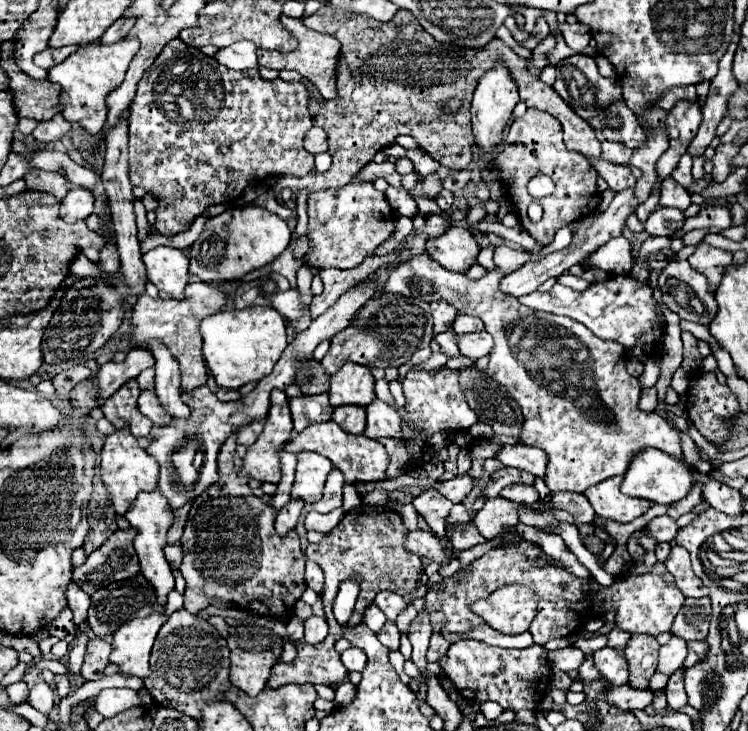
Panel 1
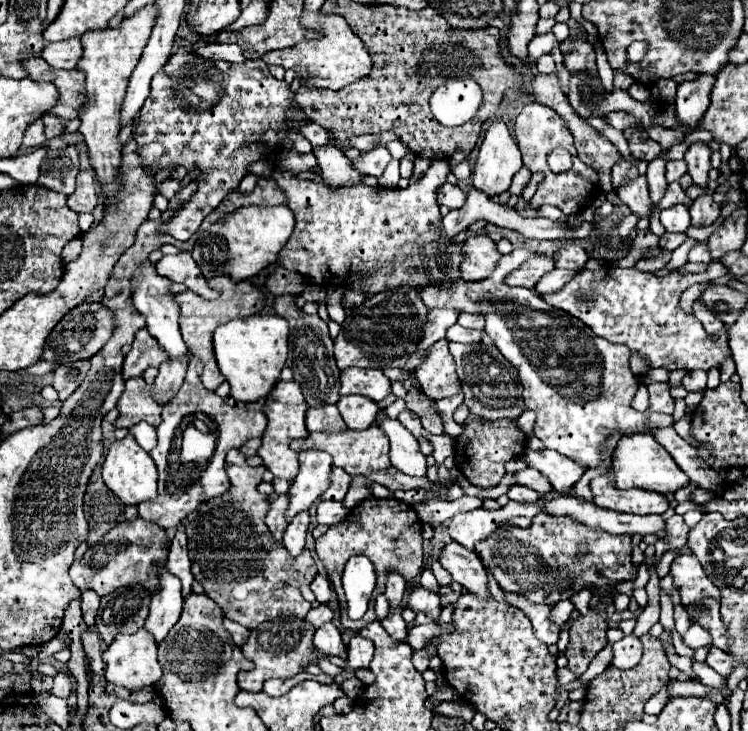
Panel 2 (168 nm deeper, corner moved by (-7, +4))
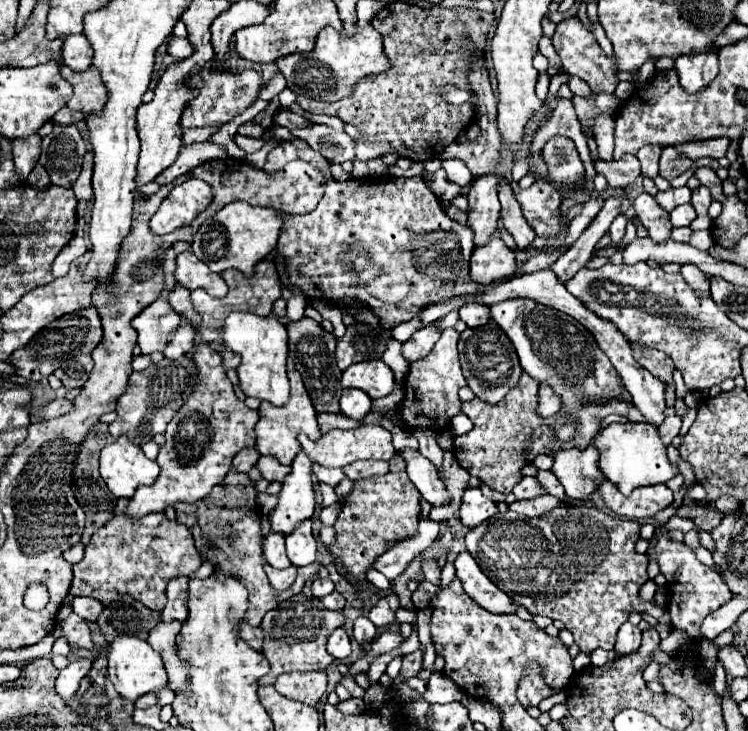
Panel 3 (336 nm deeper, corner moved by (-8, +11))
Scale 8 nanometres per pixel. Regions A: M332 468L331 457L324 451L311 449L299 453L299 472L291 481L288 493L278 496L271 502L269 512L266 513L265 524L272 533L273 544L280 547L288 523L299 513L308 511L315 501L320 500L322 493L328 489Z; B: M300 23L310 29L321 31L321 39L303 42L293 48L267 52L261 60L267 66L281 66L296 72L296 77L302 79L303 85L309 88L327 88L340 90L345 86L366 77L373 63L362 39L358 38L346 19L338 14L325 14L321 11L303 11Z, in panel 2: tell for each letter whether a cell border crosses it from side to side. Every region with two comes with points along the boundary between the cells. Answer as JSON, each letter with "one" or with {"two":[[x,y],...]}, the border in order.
{"A":{"two":[[287,494],[288,505],[284,513],[287,523]]},"B":"one"}

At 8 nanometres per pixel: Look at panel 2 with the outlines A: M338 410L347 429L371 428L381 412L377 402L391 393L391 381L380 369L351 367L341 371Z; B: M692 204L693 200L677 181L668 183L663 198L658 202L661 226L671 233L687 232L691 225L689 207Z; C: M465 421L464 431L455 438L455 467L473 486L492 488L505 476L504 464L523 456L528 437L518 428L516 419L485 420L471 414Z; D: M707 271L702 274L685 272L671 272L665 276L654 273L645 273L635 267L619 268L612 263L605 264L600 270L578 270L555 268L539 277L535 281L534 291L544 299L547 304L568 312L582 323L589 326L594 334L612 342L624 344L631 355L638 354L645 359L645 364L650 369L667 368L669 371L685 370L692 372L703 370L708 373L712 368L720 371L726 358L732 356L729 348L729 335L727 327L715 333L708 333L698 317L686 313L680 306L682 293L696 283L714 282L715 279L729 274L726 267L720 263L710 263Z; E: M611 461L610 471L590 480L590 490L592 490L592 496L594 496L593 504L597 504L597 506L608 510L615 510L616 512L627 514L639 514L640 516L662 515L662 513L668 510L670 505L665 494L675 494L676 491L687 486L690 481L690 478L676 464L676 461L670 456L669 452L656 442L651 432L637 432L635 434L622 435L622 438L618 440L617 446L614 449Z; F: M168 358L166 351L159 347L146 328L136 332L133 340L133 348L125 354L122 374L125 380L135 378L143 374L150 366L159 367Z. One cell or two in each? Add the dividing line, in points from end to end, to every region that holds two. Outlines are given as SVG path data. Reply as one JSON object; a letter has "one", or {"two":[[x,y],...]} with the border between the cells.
{"A":{"two":[[339,395],[360,394],[376,402]]},"B":{"two":[[688,207],[682,203],[677,203],[661,210]]},"C":"one","D":{"two":[[576,272],[560,289],[540,296]]},"E":{"two":[[610,470],[612,473],[612,483],[620,489],[641,488],[657,491],[664,495]]},"F":"one"}

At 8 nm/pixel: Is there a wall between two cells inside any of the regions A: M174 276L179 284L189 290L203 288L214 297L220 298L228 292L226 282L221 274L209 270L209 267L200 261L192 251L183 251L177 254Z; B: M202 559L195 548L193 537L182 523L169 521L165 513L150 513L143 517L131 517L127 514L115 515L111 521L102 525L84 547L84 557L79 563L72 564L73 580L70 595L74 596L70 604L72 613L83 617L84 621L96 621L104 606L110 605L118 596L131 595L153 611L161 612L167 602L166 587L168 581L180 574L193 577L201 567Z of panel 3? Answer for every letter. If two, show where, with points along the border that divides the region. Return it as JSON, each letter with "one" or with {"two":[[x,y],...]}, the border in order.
{"A":"one","B":{"two":[[74,596],[91,596],[103,606]]}}

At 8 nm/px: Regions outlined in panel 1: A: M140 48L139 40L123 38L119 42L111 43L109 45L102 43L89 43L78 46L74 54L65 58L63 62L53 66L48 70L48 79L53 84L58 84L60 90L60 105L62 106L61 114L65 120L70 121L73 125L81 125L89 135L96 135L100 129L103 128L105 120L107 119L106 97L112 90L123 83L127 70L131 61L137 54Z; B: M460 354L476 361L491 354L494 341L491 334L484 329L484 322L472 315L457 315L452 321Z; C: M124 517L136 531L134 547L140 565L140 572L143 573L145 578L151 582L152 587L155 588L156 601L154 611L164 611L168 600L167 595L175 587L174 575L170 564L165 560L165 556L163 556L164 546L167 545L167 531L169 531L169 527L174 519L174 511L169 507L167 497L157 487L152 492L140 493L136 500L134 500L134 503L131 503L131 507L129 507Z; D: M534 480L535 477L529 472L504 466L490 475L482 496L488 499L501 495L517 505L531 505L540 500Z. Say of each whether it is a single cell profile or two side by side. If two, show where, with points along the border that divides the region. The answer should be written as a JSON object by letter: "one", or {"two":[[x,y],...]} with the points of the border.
{"A":"one","B":{"two":[[484,329],[470,333],[457,335]]},"C":"one","D":{"two":[[532,484],[522,482],[510,483],[500,494]]}}

